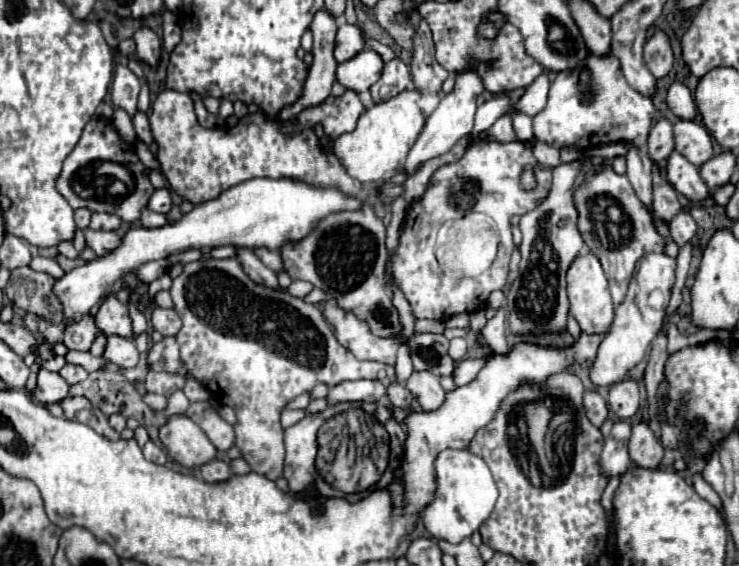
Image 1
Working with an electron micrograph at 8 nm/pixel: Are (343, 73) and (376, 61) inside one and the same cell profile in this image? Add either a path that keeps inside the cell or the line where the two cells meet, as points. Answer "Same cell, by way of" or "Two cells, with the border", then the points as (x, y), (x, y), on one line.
Same cell, by way of (359, 68)

